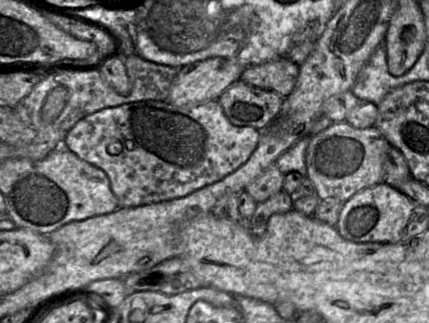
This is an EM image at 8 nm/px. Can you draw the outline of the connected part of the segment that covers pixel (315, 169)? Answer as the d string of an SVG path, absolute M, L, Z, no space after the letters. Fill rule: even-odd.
M347 121L333 123L310 141L306 150L307 178L314 184L320 200L339 199L345 202L356 193L385 181L384 157L390 146L388 139L376 126L357 129Z

